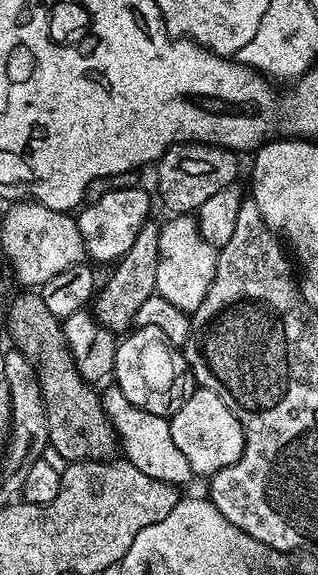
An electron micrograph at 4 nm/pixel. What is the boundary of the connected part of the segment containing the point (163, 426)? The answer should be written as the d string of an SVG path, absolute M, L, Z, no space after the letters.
M115 388L102 398L102 407L114 425L115 435L120 439L121 453L122 450L126 453L123 454L125 461L132 463L140 472L156 480L167 482L170 486L185 487L185 482L192 478L192 471L188 460L184 460L180 448L176 448L172 440L169 421L150 414L141 405L133 406L125 397L129 398L121 389Z

